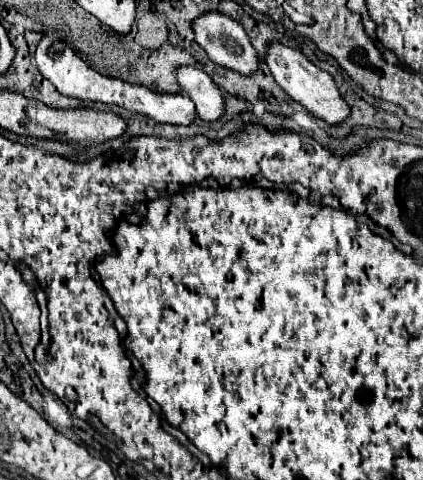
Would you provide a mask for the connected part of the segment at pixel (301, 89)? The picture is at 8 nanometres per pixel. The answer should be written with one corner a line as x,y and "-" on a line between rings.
273,43
269,45
269,55
267,55
267,65
275,77
275,81
279,83
279,87
297,103
301,103
309,113
313,113
315,117
323,119
329,125
339,125
345,119
349,119
351,109
349,105
341,99
339,89
333,81
333,77
327,71
321,71
319,67
315,67
301,51
285,47
281,43

